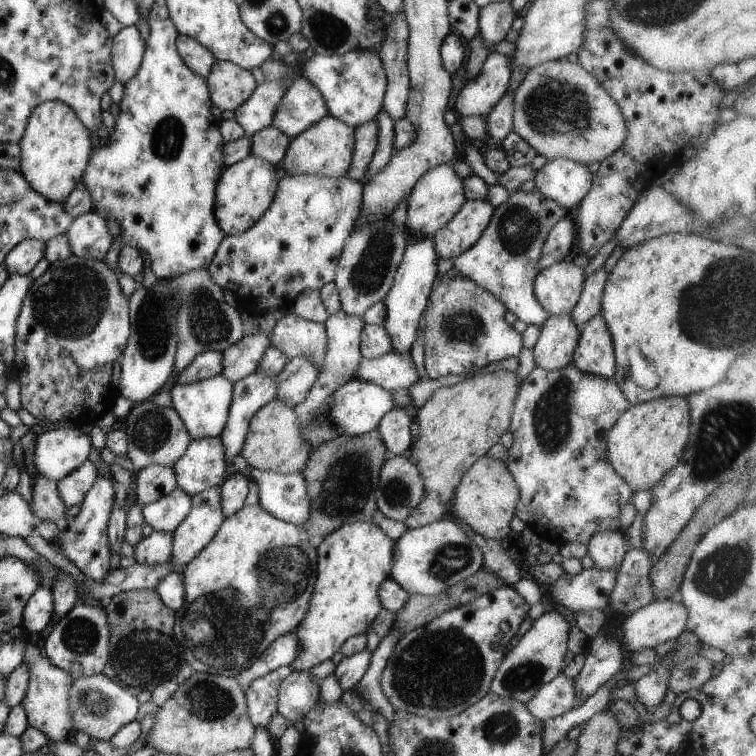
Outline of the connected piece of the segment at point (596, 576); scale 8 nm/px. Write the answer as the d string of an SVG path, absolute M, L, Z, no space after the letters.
M594 566L574 576L564 573L551 584L550 597L556 605L572 612L603 611L610 604L610 594L614 590L618 570L602 570Z

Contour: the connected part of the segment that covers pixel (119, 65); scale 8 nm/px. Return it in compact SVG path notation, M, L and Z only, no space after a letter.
M134 24L122 28L113 37L113 42L112 68L115 80L122 82L125 87L126 82L132 80L132 76L139 72L147 42Z

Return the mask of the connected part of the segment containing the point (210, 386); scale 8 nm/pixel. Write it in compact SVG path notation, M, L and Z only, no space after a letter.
M217 374L208 380L190 382L190 384L174 384L170 390L172 404L182 418L190 433L191 440L220 436L228 420L229 408L233 398L235 382L226 376Z

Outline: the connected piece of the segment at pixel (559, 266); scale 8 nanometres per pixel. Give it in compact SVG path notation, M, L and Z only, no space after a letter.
M569 259L538 271L534 278L534 296L550 315L568 316L584 288L586 274Z

